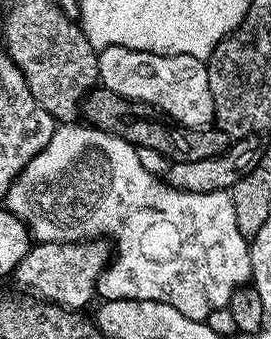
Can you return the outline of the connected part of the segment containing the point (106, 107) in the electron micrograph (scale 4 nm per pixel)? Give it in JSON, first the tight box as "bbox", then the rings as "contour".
{"bbox":[81,85,229,163],"contour":[[[102,85],[91,88],[83,99],[81,119],[88,127],[121,137],[135,148],[144,147],[153,153],[161,153],[171,163],[177,161],[202,161],[204,157],[217,157],[229,146],[229,136],[218,127],[181,127],[172,125],[162,114],[156,113],[148,103],[133,101],[113,93],[113,89]]]}

